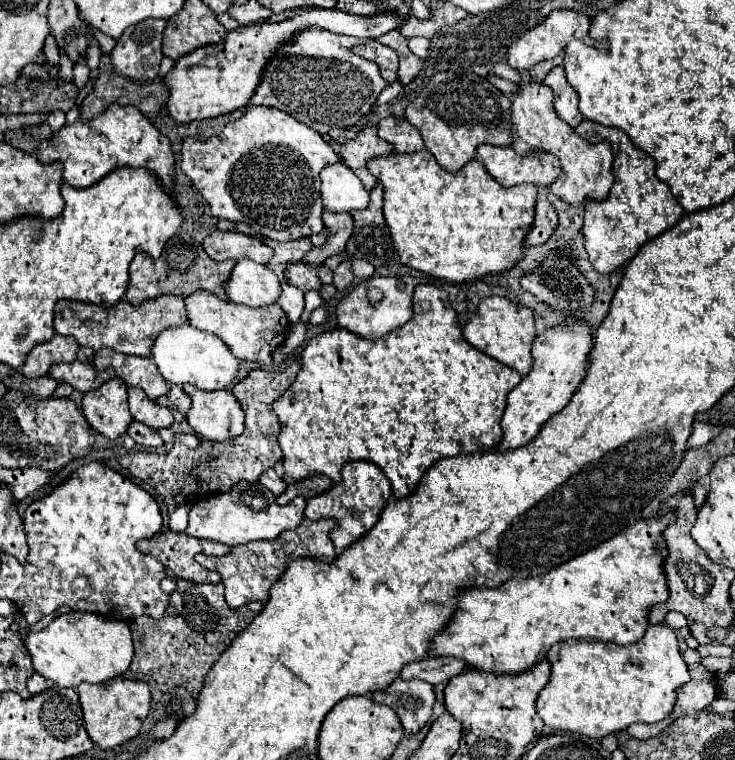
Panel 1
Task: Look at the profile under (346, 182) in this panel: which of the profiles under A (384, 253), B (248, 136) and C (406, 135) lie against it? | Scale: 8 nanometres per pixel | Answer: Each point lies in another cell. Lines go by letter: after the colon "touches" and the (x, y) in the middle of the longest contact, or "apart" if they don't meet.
A: touches (363, 207)
B: touches (320, 182)
C: apart

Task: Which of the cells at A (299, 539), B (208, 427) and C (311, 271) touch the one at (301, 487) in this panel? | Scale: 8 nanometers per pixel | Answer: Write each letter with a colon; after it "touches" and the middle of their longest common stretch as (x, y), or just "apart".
A: apart
B: apart
C: apart

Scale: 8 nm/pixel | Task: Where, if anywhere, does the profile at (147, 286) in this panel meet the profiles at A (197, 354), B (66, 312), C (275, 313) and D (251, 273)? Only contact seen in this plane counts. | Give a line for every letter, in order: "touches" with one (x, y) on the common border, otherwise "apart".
A: apart
B: touches (152, 298)
C: touches (209, 292)
D: touches (227, 280)

